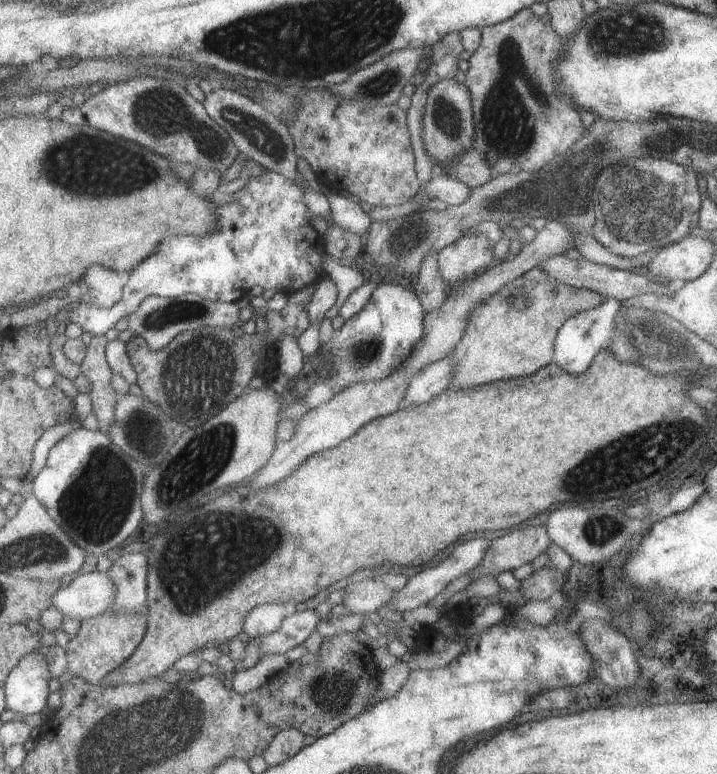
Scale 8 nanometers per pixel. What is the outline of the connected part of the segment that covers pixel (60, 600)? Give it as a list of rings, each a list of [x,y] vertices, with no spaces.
[[[93,570],[75,576],[74,581],[62,583],[54,596],[52,607],[83,622],[88,618],[103,615],[106,608],[110,608],[116,602],[116,596],[118,586],[112,580],[110,571]]]

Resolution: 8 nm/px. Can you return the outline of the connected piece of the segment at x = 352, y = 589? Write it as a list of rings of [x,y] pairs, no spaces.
[[[365,579],[349,584],[342,588],[344,603],[350,614],[366,616],[370,612],[377,612],[381,607],[388,606],[394,598],[396,590],[388,588],[386,579]]]

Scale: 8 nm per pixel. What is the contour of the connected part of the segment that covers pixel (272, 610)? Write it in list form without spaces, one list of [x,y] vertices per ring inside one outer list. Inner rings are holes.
[[[287,603],[265,604],[254,608],[246,618],[244,632],[253,639],[278,632],[288,617],[287,607],[290,611],[291,604]]]

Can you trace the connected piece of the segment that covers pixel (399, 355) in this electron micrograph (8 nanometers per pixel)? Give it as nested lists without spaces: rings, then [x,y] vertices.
[[[380,280],[380,285],[366,308],[346,321],[339,331],[336,344],[332,347],[334,364],[326,383],[336,394],[354,384],[386,380],[398,372],[422,342],[426,334],[426,316],[427,310],[418,298],[413,284]]]

